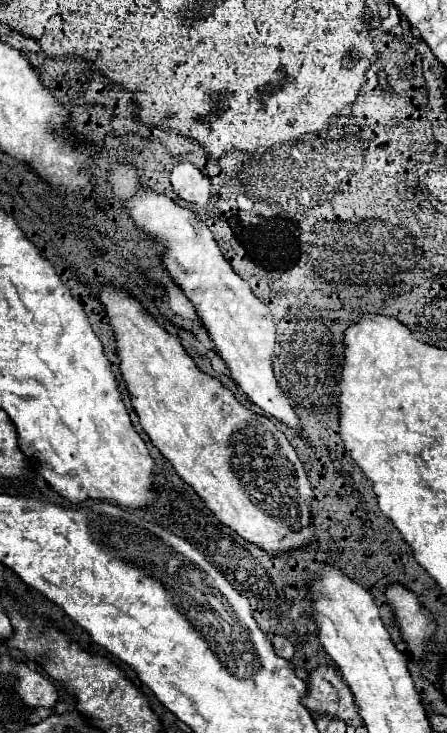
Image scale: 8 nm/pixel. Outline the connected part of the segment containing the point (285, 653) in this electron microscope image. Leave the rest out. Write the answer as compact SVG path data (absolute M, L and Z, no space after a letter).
M274 637L272 639L272 645L274 645L274 651L280 655L280 657L284 657L284 659L292 659L292 655L294 655L294 645L286 639L286 637Z

